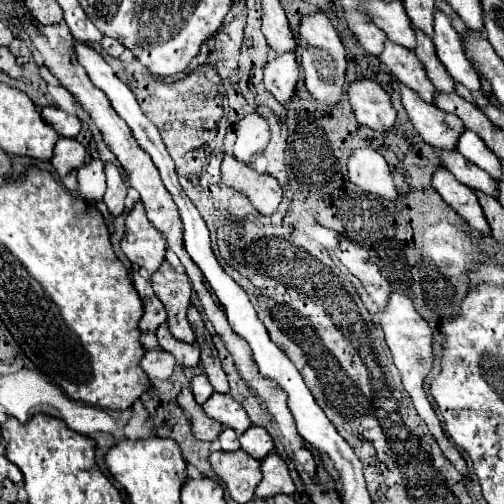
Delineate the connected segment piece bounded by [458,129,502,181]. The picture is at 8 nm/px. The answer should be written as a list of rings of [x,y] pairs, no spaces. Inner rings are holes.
[[[464,131],[464,135],[460,135],[458,139],[458,151],[472,161],[474,165],[478,165],[480,169],[484,169],[492,179],[502,179],[502,167],[500,167],[500,159],[478,139],[478,135],[474,135],[472,131]]]

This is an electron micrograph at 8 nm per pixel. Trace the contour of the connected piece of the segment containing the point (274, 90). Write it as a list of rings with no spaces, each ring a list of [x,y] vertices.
[[[294,53],[270,57],[264,67],[264,85],[280,105],[288,105],[296,95],[298,63]]]

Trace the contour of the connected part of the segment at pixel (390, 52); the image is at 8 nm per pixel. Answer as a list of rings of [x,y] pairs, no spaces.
[[[388,41],[384,47],[384,53],[380,55],[380,61],[396,75],[400,83],[416,91],[426,103],[434,105],[436,87],[432,85],[424,67],[420,65],[420,59],[412,51]]]

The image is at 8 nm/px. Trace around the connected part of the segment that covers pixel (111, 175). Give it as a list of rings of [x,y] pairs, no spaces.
[[[106,163],[106,177],[108,177],[108,189],[104,195],[104,203],[106,203],[108,211],[112,213],[112,217],[118,217],[124,211],[126,185],[124,185],[116,165],[112,165],[112,163]]]

